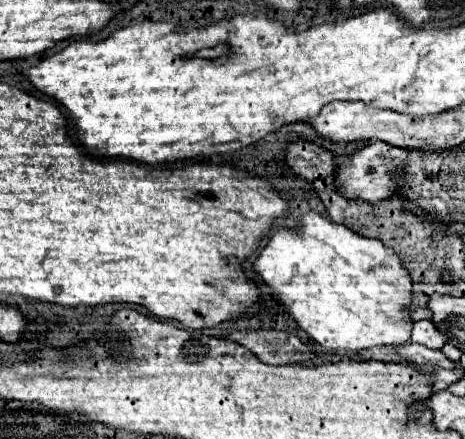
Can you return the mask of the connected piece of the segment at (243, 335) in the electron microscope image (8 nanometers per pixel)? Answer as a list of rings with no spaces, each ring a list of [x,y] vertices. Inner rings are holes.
[[[258,329],[258,331],[234,331],[228,339],[246,345],[254,351],[264,363],[284,365],[284,363],[304,363],[314,359],[314,353],[294,335],[286,331],[274,329]]]

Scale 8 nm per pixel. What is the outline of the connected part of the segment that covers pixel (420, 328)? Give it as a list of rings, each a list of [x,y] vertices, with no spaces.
[[[414,321],[410,341],[432,349],[442,349],[442,345],[446,343],[444,335],[432,325],[432,321]]]

